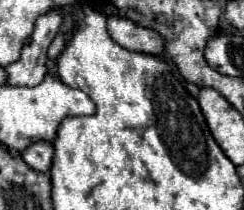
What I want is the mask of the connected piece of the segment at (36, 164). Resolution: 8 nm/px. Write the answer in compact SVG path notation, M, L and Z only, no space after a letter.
M37 142L31 144L25 152L23 152L23 160L37 172L47 174L51 170L53 164L53 144L49 142Z

